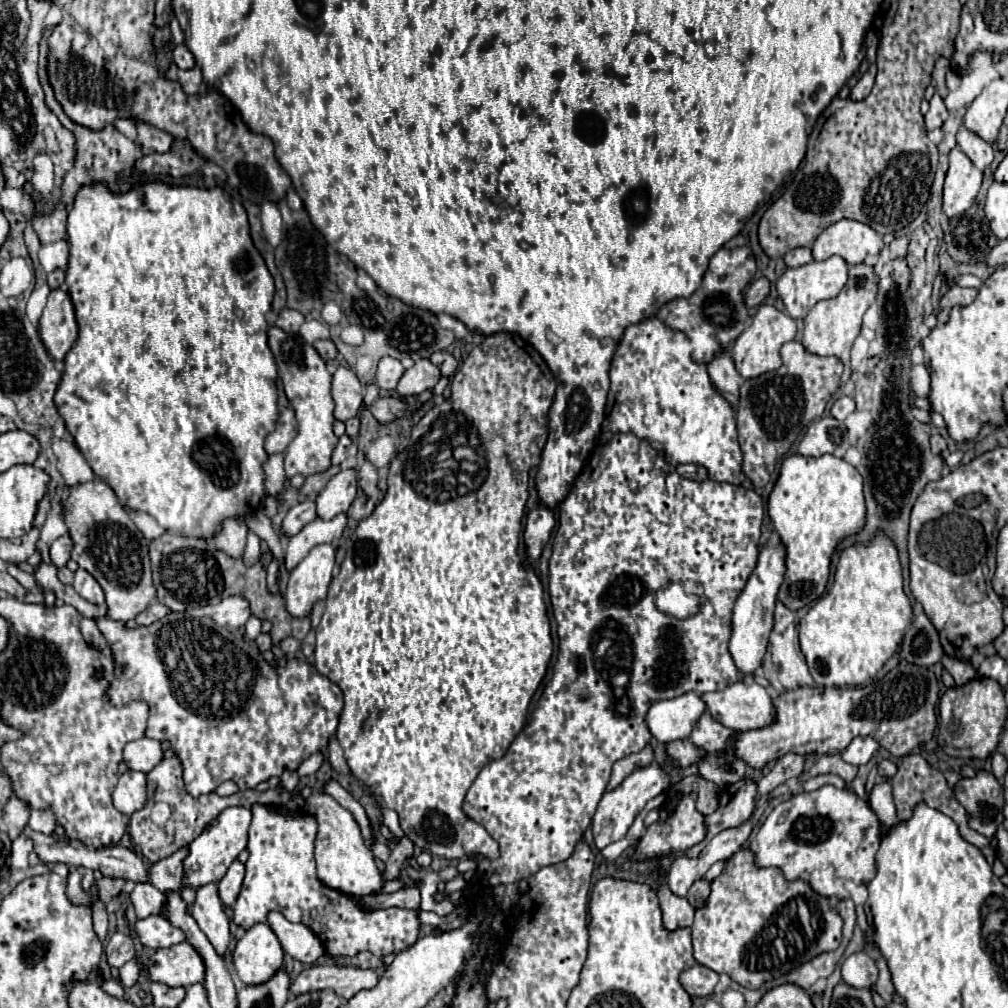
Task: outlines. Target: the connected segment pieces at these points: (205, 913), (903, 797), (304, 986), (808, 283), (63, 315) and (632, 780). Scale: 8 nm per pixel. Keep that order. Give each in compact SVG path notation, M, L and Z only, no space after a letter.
M210 882L196 890L192 916L202 928L202 932L208 936L208 940L212 942L214 950L222 956L230 940L230 930L228 930L228 916L224 912L222 900L218 898L218 882Z
M908 754L902 758L902 764L898 766L898 774L892 778L892 790L894 790L894 804L896 804L896 812L898 812L898 820L900 822L906 822L906 818L910 818L910 814L914 812L914 806L918 804L928 804L930 808L934 810L940 810L944 812L946 816L950 816L956 826L960 828L960 834L964 840L968 840L970 844L978 846L978 848L984 848L990 840L982 834L978 834L976 830L970 830L968 826L968 816L966 816L966 810L964 806L954 798L954 792L952 788L948 786L946 778L942 776L942 772L938 768L932 768L920 754Z
M314 964L296 978L292 984L294 994L304 994L312 990L334 990L340 998L348 1000L360 990L370 990L378 984L378 974L374 970L364 970L358 966L340 964Z
M830 256L828 260L822 260L822 262L814 260L806 266L800 266L800 268L788 268L778 278L776 290L778 290L778 296L782 298L788 314L792 318L804 318L816 302L834 298L844 288L846 280L848 280L848 264L840 256Z
M56 288L50 292L48 304L40 318L38 334L44 348L54 360L64 360L72 344L76 342L78 328L74 318L74 306L64 288Z
M652 762L646 768L634 770L616 790L606 792L600 800L600 804L598 804L598 810L596 810L594 820L592 820L592 832L594 832L596 848L604 850L608 844L612 844L616 840L622 840L626 836L628 828L634 824L638 812L646 806L646 802L656 798L658 794L662 794L662 790L668 788L668 786L670 786L668 774L656 762Z

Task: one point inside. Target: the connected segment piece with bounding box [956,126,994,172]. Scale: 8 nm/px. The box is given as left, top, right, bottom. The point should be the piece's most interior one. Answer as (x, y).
(980, 152)

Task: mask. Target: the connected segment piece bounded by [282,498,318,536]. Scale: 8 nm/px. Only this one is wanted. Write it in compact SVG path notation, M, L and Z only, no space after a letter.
M308 498L306 502L302 504L296 504L292 510L288 510L284 522L282 522L282 532L286 536L294 536L298 534L308 522L316 520L318 514L316 514L316 500L314 498Z

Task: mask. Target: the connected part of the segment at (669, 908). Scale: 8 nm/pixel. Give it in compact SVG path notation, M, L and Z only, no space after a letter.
M660 880L660 908L662 908L662 924L666 930L674 932L680 928L688 928L694 922L694 908L688 904L686 898L678 898L668 890L666 880Z

